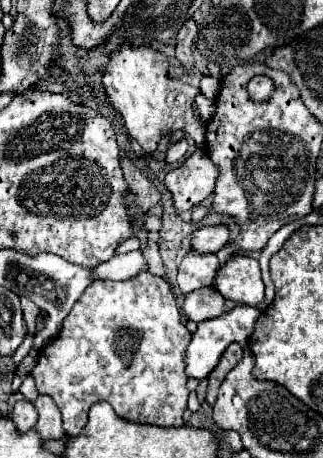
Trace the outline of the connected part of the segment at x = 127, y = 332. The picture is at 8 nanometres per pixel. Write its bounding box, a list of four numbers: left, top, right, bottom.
[33,271,191,435]

